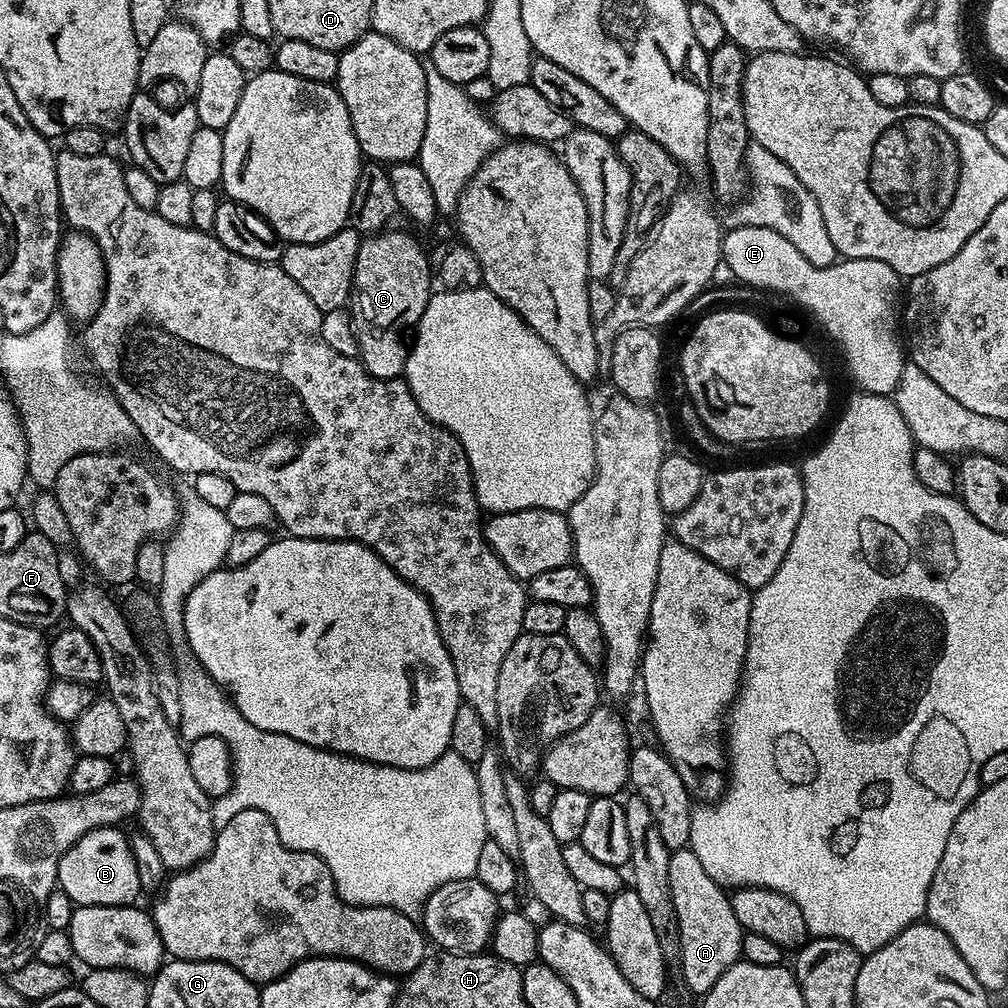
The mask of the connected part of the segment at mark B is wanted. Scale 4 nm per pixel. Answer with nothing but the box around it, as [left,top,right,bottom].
[56,826,141,906]

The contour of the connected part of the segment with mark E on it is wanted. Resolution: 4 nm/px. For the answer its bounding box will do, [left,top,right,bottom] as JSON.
[722,226,906,397]

